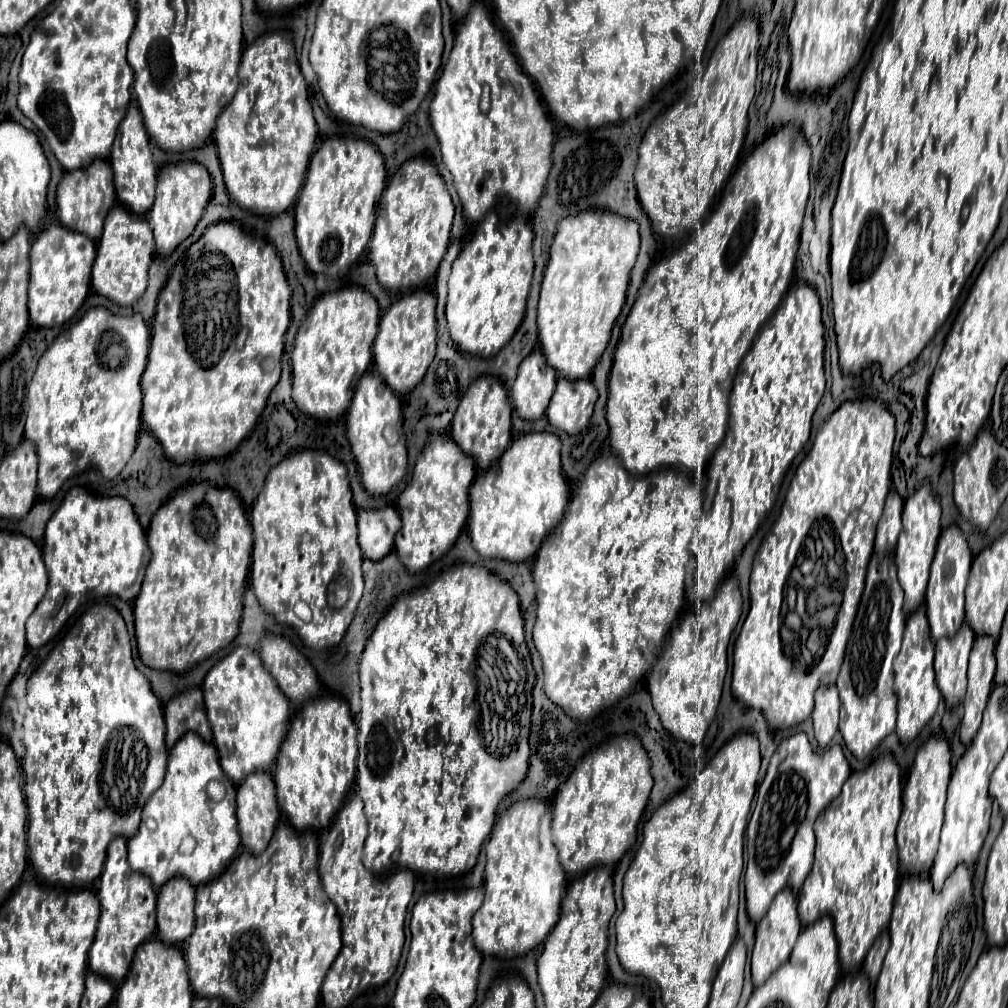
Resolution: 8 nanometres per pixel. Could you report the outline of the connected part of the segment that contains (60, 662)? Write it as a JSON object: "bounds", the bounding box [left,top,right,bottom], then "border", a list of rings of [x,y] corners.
{"bounds":[23,604,167,886],"border":[[[97,604],[89,608],[69,630],[69,634],[63,638],[61,644],[57,644],[45,662],[31,674],[27,682],[27,710],[25,710],[25,756],[23,756],[23,770],[25,770],[25,800],[27,800],[27,846],[29,846],[29,858],[35,866],[35,870],[47,878],[49,882],[65,882],[65,886],[89,886],[99,872],[103,870],[107,844],[115,836],[133,836],[141,822],[141,810],[143,804],[149,800],[149,796],[161,786],[165,768],[167,768],[167,746],[165,746],[165,718],[161,702],[157,700],[149,680],[137,670],[133,664],[133,652],[129,642],[127,626],[119,614],[117,608],[111,604]]]}

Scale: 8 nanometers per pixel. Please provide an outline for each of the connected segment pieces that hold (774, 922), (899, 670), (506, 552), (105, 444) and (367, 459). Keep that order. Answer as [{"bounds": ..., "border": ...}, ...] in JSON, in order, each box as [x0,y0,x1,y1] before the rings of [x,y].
[{"bounds":[751,888,801,986],"border":[[[783,888],[771,902],[763,920],[757,924],[755,948],[753,948],[753,956],[751,956],[751,978],[753,978],[755,986],[763,984],[779,966],[783,966],[789,960],[789,954],[795,946],[799,932],[801,932],[801,922],[797,916],[797,896],[791,888]]]},{"bounds":[893,604,941,744],"border":[[[921,604],[907,620],[905,634],[903,634],[903,646],[899,656],[893,662],[893,674],[895,674],[895,694],[899,698],[897,704],[897,736],[903,744],[909,744],[919,730],[933,718],[937,704],[941,700],[941,692],[935,684],[935,672],[933,672],[933,640],[929,636],[927,626],[927,614],[925,606]]]},{"bounds":[469,432,569,562],"border":[[[527,432],[513,438],[503,456],[475,478],[469,500],[469,536],[481,558],[511,562],[533,558],[569,500],[569,484],[561,466],[561,440],[549,432]]]},{"bounds":[25,306,149,498],"border":[[[95,306],[67,332],[59,334],[53,344],[39,358],[37,370],[27,394],[29,412],[25,424],[25,438],[37,444],[39,454],[39,496],[53,498],[61,484],[95,466],[105,478],[121,474],[123,466],[131,458],[141,430],[141,374],[147,364],[149,352],[149,328],[143,316],[117,316],[105,306]]]},{"bounds":[347,372,407,496],"border":[[[365,372],[355,386],[351,406],[347,410],[347,438],[351,442],[353,456],[361,470],[361,480],[365,490],[373,496],[387,494],[395,484],[399,484],[407,470],[407,450],[403,440],[403,418],[401,402],[397,394],[387,388],[387,384],[373,372]]]}]

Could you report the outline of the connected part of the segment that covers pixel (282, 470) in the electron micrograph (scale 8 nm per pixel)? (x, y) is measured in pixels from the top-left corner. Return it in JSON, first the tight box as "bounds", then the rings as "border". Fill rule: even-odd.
{"bounds":[249,448,363,650],"border":[[[305,448],[285,456],[275,468],[269,470],[263,492],[257,496],[249,518],[253,526],[251,586],[261,606],[269,614],[273,614],[279,622],[293,626],[309,648],[321,650],[339,644],[363,594],[363,576],[361,576],[363,552],[357,544],[357,510],[353,504],[353,494],[349,488],[345,464],[333,458],[325,450]],[[335,580],[347,580],[349,584],[349,600],[341,608],[331,608],[327,602],[329,584],[333,584]],[[295,602],[309,604],[313,612],[311,622],[295,618],[293,614]]]}

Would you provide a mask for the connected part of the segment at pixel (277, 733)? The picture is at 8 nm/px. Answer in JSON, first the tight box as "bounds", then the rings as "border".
{"bounds":[203,646,291,784],"border":[[[239,646],[219,660],[203,680],[203,698],[213,728],[213,744],[225,774],[239,784],[239,780],[255,770],[271,770],[287,732],[291,704],[279,692],[259,654],[253,648]]]}

